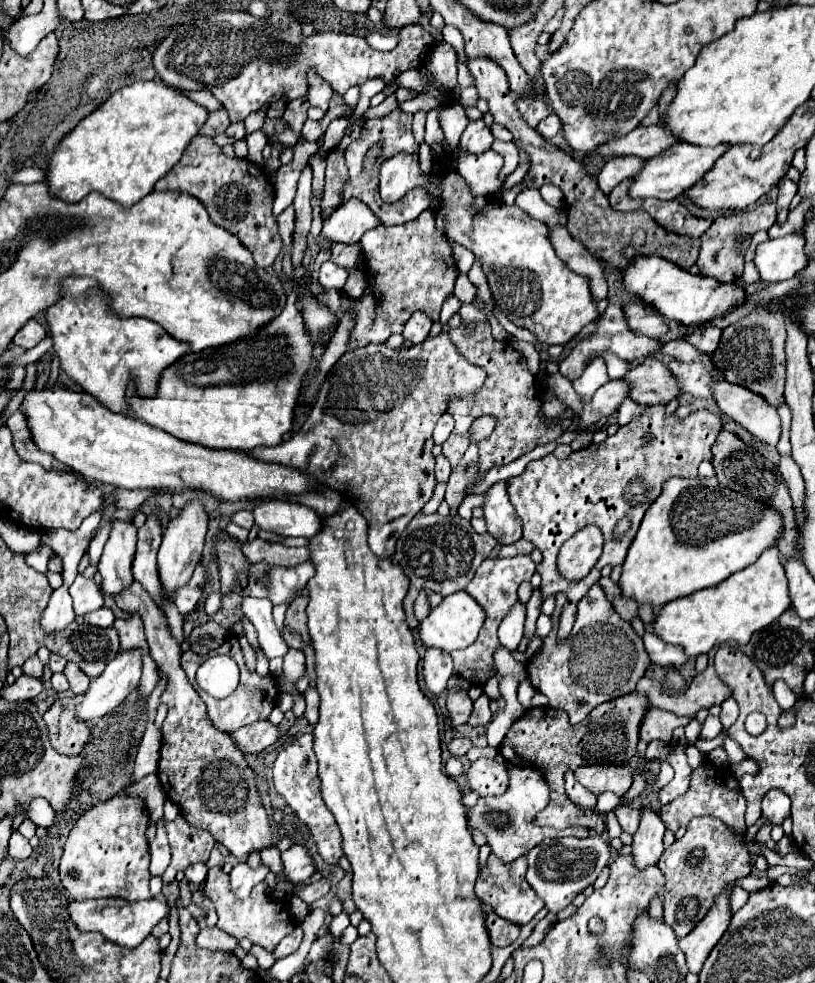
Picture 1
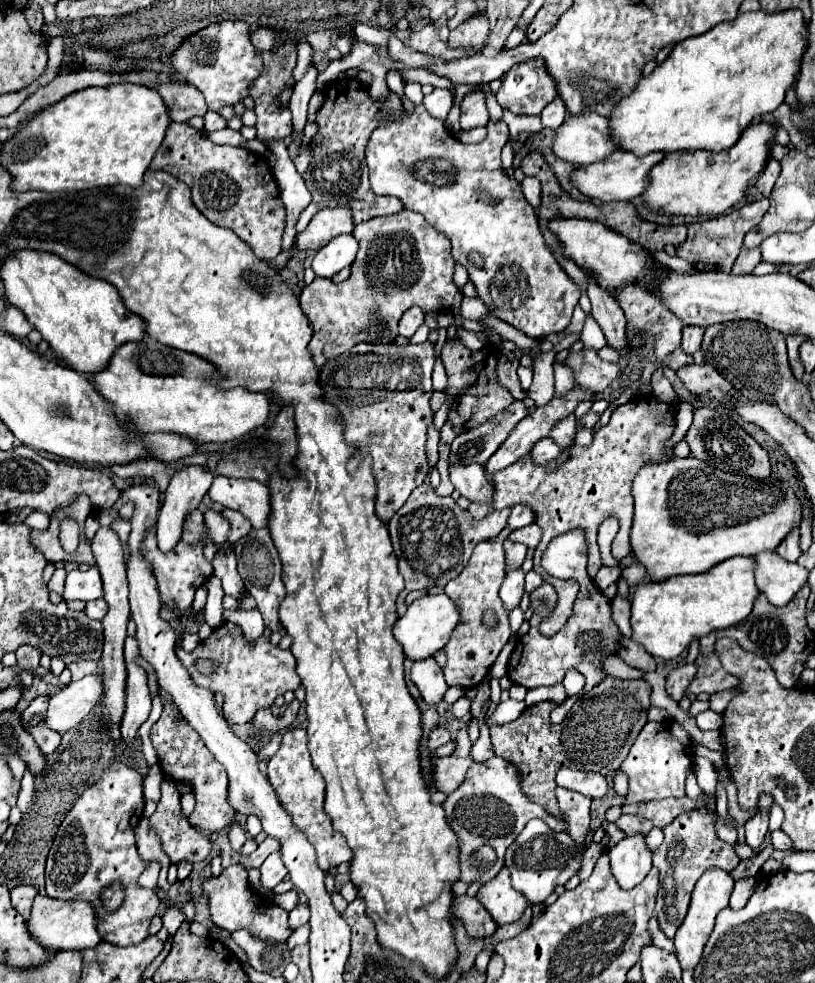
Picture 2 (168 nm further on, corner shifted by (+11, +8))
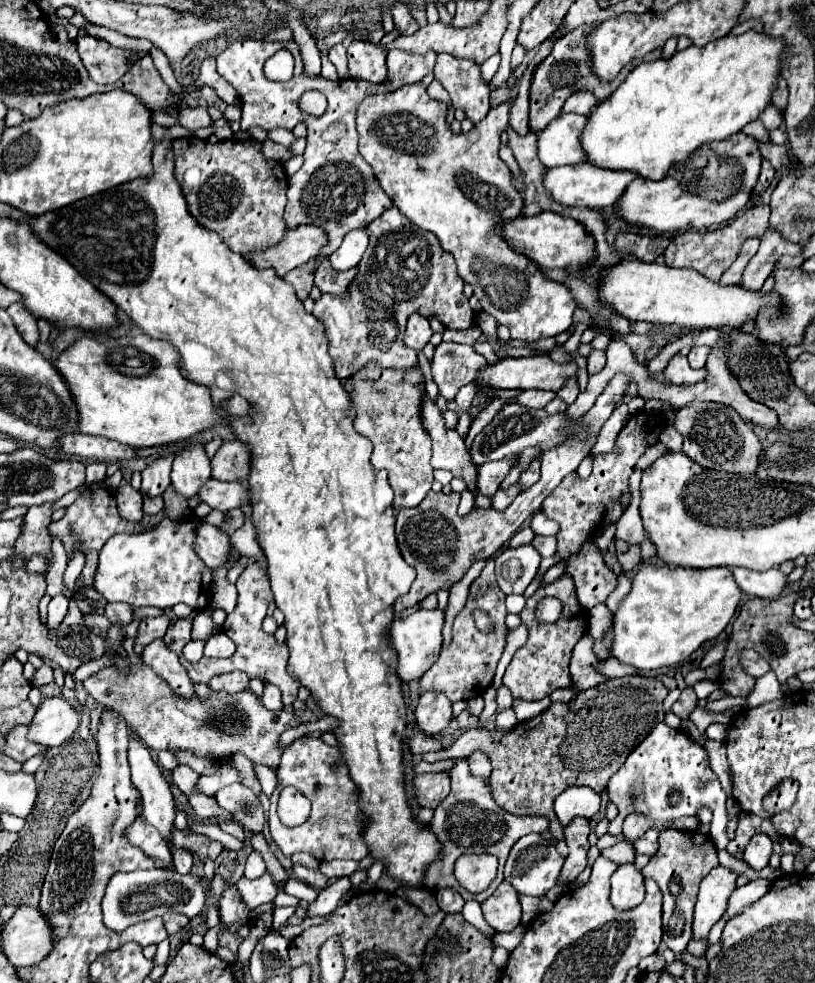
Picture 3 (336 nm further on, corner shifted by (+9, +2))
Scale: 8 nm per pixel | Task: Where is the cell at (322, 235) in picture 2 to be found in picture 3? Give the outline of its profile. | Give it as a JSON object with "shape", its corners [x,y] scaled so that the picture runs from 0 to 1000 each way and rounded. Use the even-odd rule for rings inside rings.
{"shape":[[[366,230],[351,232],[351,238],[341,250],[331,254],[319,254],[317,258],[304,258],[304,267],[314,273],[336,273],[346,283],[351,277],[375,269],[380,262],[388,262],[393,252],[400,248],[400,236],[390,230]]]}

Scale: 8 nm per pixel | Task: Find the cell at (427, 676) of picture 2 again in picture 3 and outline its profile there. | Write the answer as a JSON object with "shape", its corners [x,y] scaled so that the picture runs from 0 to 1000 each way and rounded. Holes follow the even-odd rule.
{"shape":[[[523,704],[508,722],[510,737],[525,749],[542,747],[555,732],[555,714],[540,704]]]}

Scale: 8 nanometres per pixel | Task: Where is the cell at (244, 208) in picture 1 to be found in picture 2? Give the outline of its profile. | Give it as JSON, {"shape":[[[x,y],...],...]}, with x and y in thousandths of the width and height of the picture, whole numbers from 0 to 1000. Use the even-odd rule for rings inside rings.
{"shape":[[[211,124],[206,128],[204,140],[184,167],[184,173],[201,173],[201,175],[209,175],[216,183],[228,185],[236,193],[238,210],[265,230],[282,232],[290,240],[294,240],[319,264],[334,264],[344,258],[346,254],[344,246],[346,246],[346,234],[348,234],[348,208],[344,203],[344,195],[336,187],[339,183],[334,175],[329,179],[329,171],[331,169],[321,159],[314,159],[290,149],[260,146],[255,140],[248,140],[245,134],[231,128],[228,124]]]}

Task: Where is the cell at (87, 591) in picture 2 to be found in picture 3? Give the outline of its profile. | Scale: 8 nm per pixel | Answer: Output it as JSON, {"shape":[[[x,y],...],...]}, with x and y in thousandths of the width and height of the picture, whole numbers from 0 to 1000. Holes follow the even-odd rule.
{"shape":[[[201,527],[191,539],[174,541],[174,543],[142,543],[135,547],[125,562],[123,574],[118,582],[115,598],[128,604],[133,612],[155,612],[162,616],[194,616],[194,619],[211,619],[218,612],[226,612],[236,621],[250,621],[258,614],[258,596],[260,596],[260,580],[245,570],[238,562],[238,547],[240,547],[240,531],[245,529],[223,529],[213,531]]]}

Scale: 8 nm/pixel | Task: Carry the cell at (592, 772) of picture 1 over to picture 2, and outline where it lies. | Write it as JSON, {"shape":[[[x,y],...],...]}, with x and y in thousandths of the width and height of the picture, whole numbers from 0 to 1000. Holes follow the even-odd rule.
{"shape":[[[687,781],[682,789],[685,800],[707,804],[721,812],[739,812],[746,806],[746,796],[741,789],[731,785],[714,785],[714,783],[699,783],[699,781]]]}

